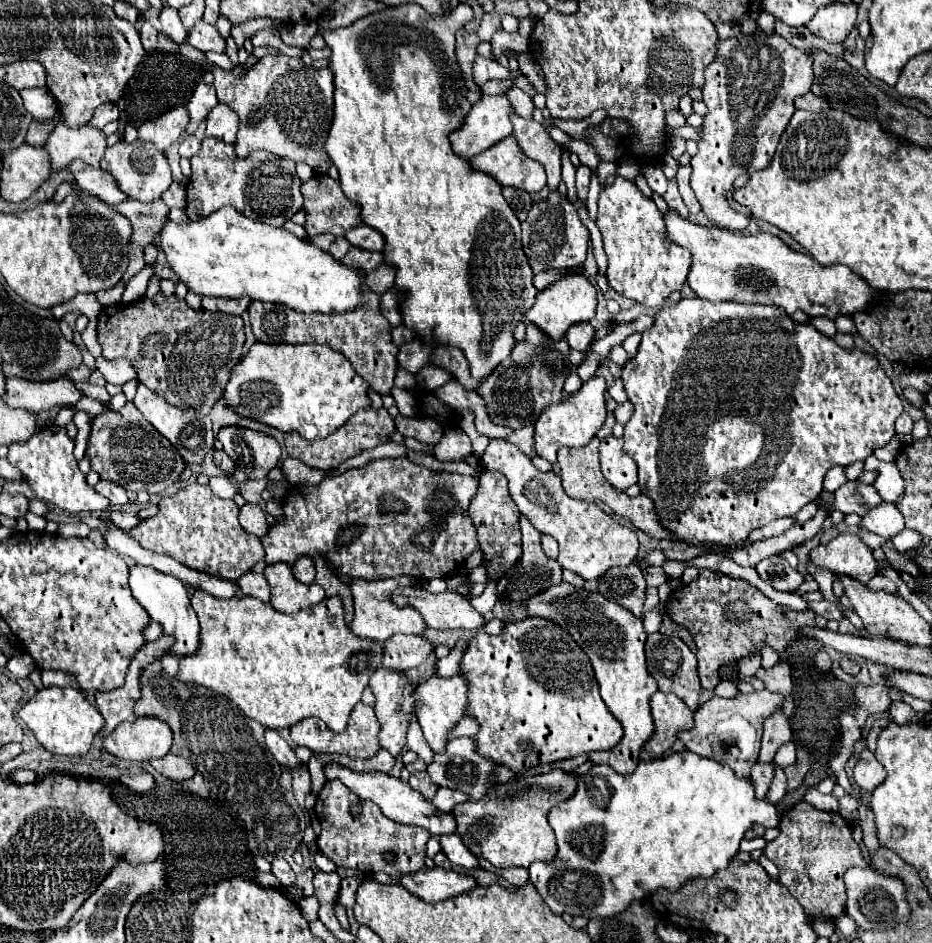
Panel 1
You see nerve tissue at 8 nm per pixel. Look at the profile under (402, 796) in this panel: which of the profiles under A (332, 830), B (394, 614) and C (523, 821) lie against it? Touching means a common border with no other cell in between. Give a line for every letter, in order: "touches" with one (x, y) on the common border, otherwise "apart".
A: touches (378, 807)
B: apart
C: touches (454, 821)

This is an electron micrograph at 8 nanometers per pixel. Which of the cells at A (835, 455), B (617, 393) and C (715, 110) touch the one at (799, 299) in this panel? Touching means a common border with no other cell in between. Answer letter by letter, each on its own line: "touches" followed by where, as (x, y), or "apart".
A: touches (745, 303)
B: apart
C: touches (726, 228)

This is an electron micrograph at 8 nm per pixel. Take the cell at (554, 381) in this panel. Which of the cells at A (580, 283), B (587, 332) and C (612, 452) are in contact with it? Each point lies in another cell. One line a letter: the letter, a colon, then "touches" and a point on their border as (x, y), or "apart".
A: touches (544, 333)
B: touches (568, 343)
C: apart

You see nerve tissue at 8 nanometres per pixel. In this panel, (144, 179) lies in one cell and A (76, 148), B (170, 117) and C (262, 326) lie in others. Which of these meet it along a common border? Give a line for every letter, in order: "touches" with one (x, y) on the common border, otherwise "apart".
A: touches (104, 155)
B: touches (151, 143)
C: apart

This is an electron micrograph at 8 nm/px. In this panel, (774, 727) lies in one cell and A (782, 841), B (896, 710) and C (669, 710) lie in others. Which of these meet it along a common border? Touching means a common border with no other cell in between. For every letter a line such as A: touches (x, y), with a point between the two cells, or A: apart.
A: apart
B: apart
C: apart

